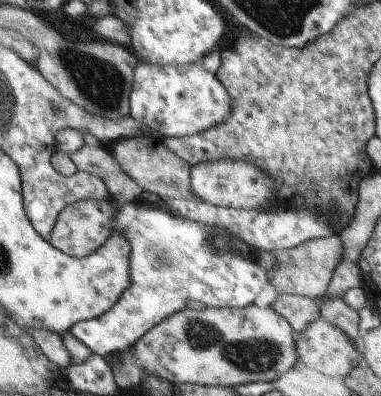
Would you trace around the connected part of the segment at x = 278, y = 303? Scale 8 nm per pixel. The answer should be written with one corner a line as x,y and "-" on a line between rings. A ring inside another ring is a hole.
278,295
271,306
286,318
296,335
303,334
309,323
321,317
320,303
306,296

